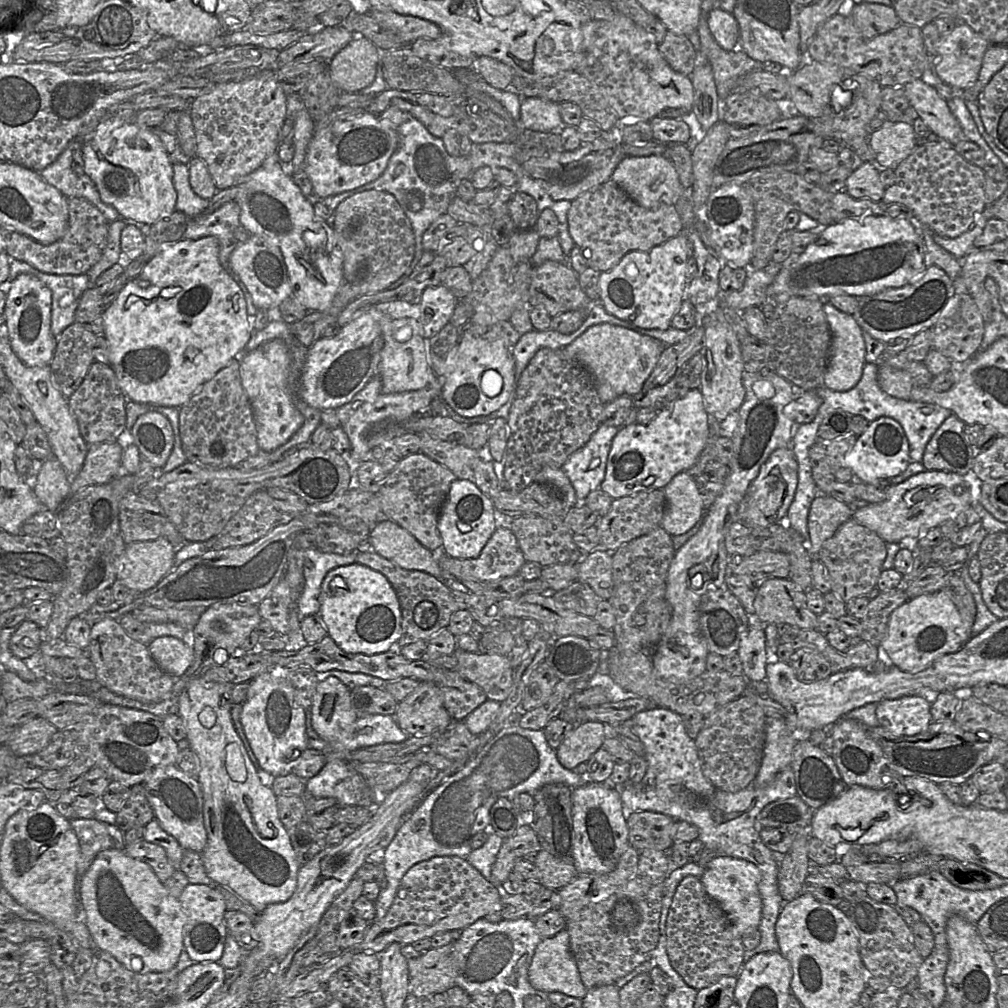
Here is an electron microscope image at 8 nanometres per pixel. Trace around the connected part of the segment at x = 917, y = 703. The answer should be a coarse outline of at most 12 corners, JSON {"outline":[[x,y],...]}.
{"outline":[[920,695],[877,703],[879,726],[915,736],[932,722],[931,703]]}

